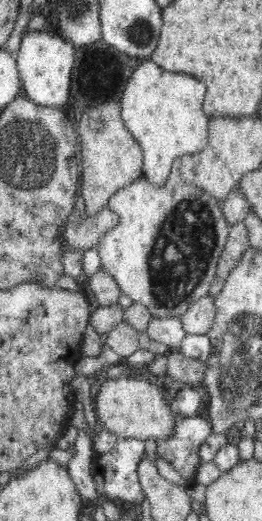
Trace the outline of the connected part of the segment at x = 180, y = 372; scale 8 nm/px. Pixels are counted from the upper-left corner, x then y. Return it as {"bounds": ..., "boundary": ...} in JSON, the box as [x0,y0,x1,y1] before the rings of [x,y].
{"bounds":[165,349,207,387],"boundary":[[[171,349],[167,355],[167,374],[165,377],[183,383],[183,387],[194,387],[206,376],[207,363],[196,358],[184,356],[179,350]]]}

